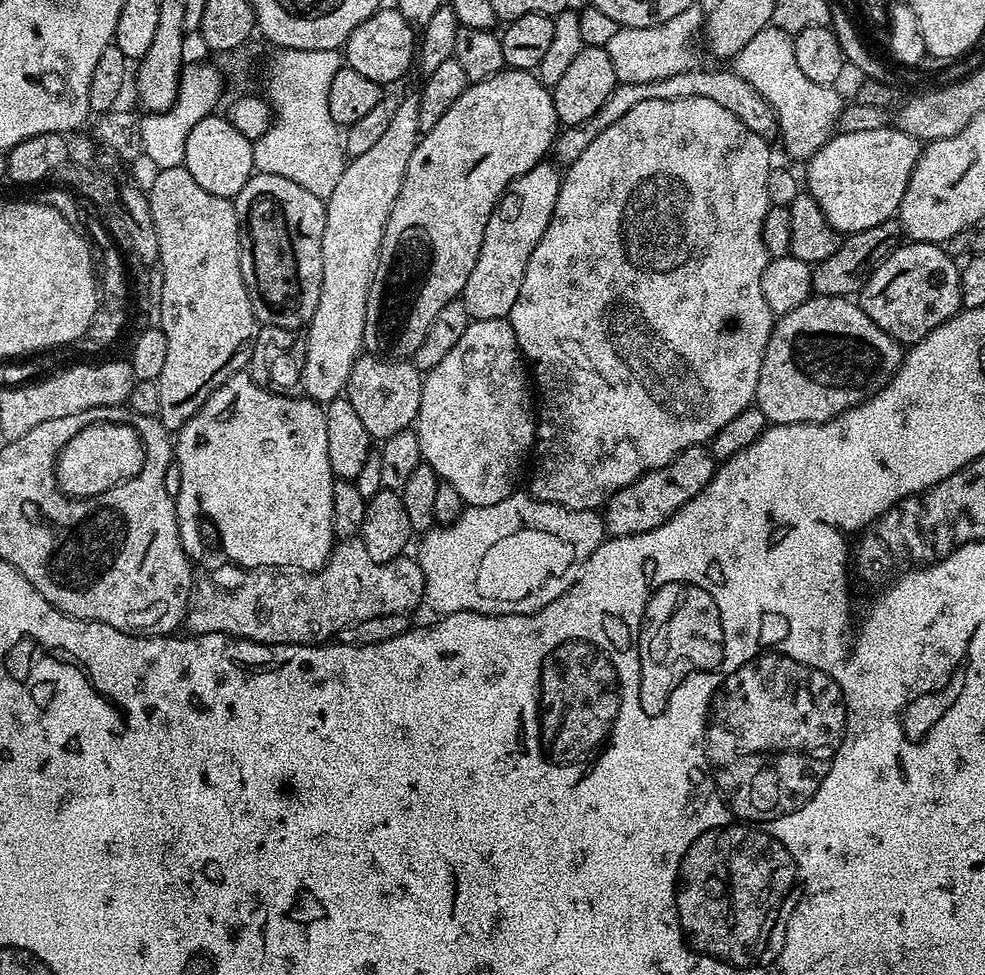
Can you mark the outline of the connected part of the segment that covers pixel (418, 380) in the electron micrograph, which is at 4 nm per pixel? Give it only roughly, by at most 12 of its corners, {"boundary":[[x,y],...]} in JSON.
{"boundary":[[362,354],[346,398],[373,441],[415,425],[422,373]]}

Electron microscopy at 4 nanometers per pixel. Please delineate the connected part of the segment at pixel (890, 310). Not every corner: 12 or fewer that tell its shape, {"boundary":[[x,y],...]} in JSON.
{"boundary":[[901,243],[858,303],[901,346],[961,311],[941,245]]}

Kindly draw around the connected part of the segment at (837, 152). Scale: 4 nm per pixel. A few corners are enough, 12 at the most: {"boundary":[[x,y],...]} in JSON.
{"boundary":[[837,131],[806,191],[837,234],[899,213],[921,141]]}

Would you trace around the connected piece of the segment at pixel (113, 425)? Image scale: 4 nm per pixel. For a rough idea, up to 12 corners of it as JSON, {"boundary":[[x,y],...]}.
{"boundary":[[100,421],[63,447],[62,493],[97,496],[138,474],[140,436]]}

